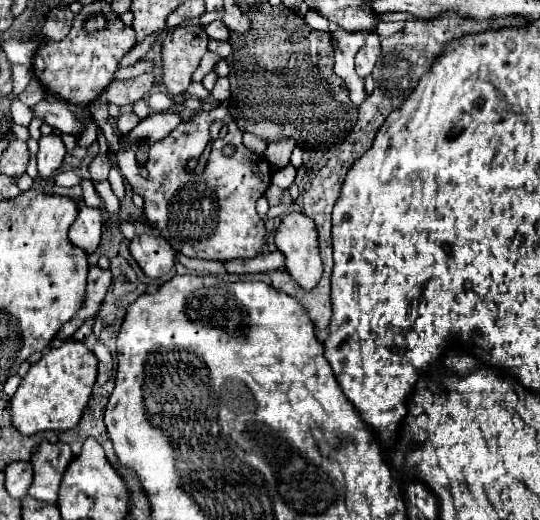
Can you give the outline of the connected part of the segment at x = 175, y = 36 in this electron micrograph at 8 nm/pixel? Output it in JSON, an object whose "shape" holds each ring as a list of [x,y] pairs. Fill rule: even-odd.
{"shape":[[[186,23],[170,31],[162,43],[162,83],[168,93],[182,95],[190,77],[206,53],[208,35],[196,23]]]}

